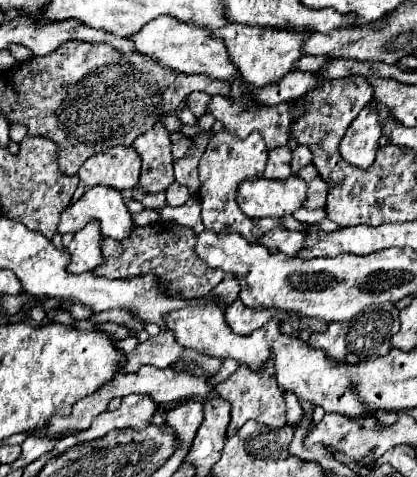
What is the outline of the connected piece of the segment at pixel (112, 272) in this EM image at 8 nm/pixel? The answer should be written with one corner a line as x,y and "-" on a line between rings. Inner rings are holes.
158,221
150,223
146,227
134,227
132,233
122,239
102,239
102,263
100,267
94,269
94,275
108,277
108,279
130,279
138,275
156,275
158,287
166,291
170,297
180,297
180,299
200,299
208,297
210,291
222,281
224,271
208,267
194,251
194,241
196,233
188,227
168,223
168,221

